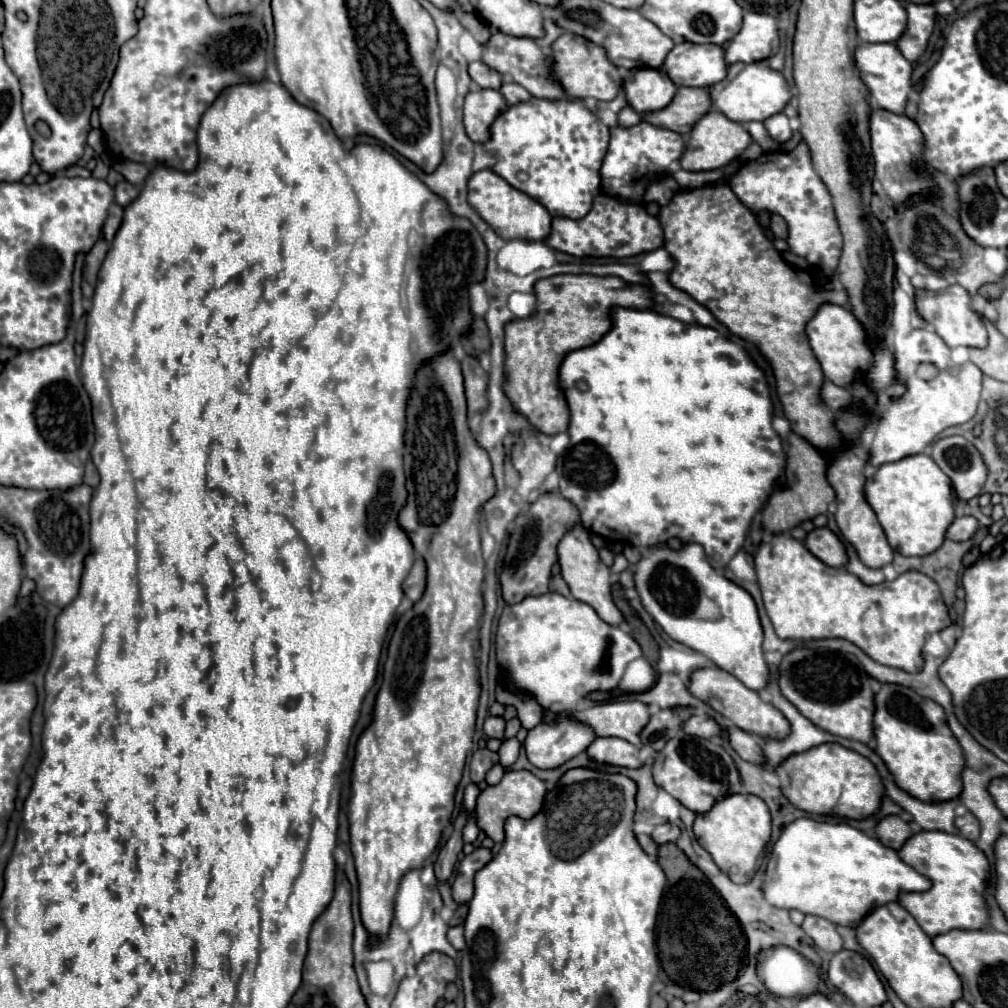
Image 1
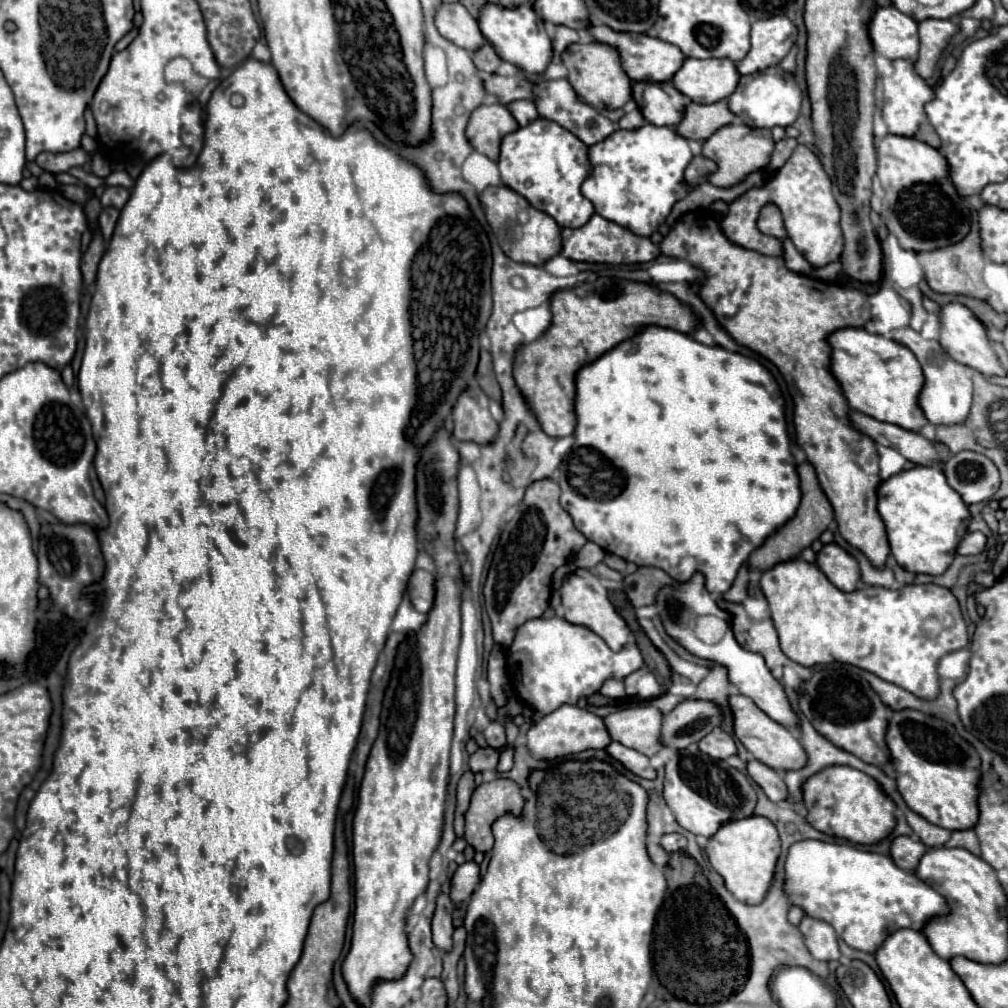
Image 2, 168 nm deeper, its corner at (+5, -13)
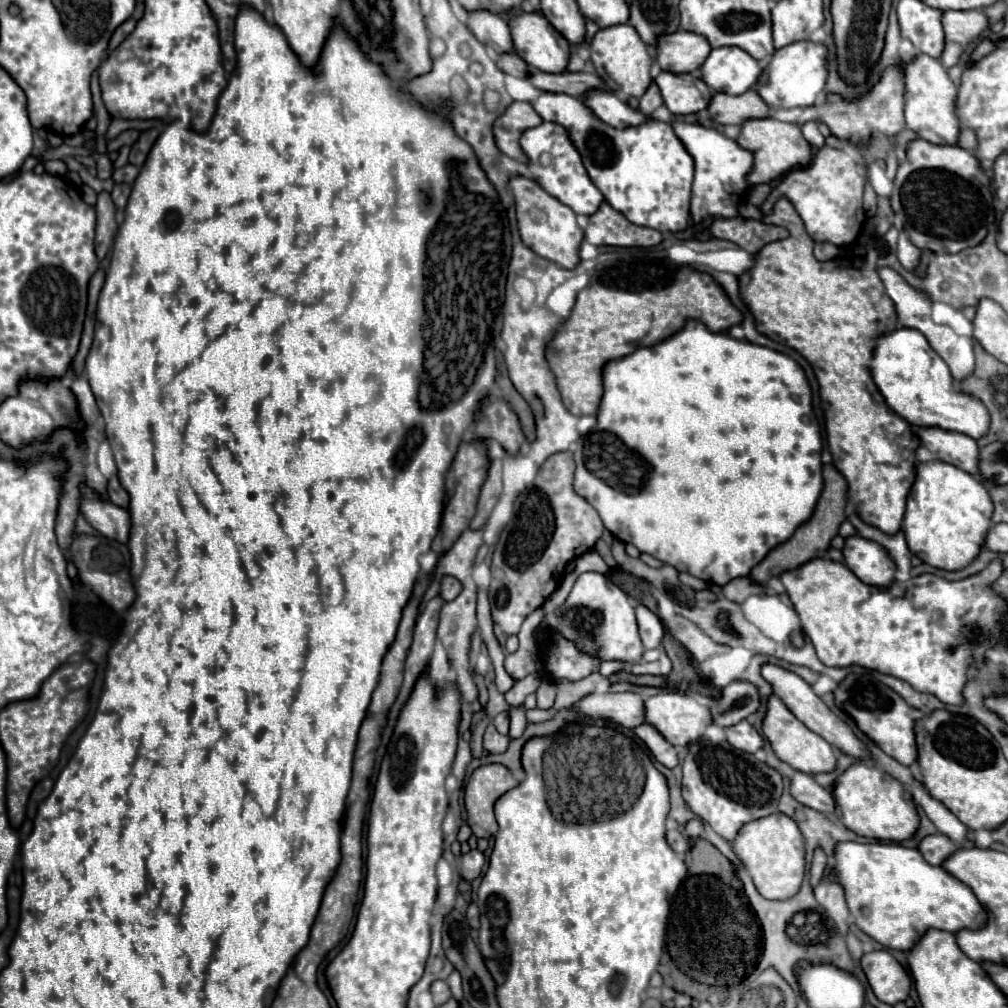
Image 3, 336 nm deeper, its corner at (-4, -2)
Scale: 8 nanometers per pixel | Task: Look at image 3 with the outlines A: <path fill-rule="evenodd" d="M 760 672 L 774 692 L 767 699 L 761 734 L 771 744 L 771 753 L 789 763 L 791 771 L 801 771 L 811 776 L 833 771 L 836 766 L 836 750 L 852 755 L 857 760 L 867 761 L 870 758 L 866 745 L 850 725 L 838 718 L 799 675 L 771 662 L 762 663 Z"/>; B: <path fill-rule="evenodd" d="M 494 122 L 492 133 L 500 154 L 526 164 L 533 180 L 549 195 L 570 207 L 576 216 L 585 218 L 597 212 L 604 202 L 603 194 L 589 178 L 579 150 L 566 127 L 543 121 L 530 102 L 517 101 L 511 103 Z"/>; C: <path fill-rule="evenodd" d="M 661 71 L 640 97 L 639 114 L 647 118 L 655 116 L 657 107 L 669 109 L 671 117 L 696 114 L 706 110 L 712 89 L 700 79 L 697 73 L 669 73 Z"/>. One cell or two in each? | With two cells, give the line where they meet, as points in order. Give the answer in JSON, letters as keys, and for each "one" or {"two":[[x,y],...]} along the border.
{"A":{"two":[[773,694],[808,728],[822,736],[836,749]]},"B":{"two":[[543,121],[527,128],[518,138],[520,148],[527,157],[527,164]]},"C":{"two":[[652,82],[659,90],[664,106]]}}

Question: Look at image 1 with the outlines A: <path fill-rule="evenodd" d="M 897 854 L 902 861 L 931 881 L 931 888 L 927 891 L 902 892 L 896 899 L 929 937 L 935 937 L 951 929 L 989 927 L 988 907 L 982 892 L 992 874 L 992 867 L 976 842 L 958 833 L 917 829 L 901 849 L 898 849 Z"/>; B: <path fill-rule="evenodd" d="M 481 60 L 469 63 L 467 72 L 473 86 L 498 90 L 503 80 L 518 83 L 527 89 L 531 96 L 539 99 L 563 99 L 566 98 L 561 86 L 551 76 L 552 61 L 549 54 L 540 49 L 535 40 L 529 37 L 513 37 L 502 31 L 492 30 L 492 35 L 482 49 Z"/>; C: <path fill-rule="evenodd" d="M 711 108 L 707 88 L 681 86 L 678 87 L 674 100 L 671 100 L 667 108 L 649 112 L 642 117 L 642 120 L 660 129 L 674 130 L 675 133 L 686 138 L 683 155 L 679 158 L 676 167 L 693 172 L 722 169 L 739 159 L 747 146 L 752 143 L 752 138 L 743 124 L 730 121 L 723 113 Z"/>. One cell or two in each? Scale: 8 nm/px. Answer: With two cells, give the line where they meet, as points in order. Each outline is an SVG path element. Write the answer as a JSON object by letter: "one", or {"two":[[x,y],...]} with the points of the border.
{"A":"one","B":{"two":[[481,60],[497,70],[505,78]]},"C":{"two":[[711,109],[705,112],[692,125],[686,138]]}}

